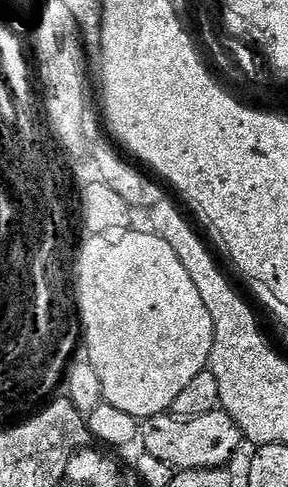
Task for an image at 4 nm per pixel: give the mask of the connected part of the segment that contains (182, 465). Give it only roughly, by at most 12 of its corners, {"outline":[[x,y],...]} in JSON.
{"outline":[[219,408],[145,418],[140,445],[175,471],[231,464],[244,438]]}

